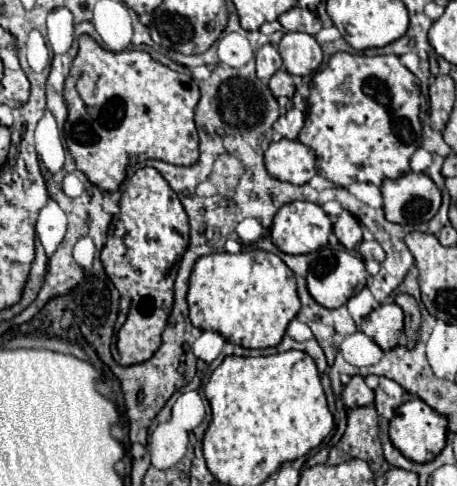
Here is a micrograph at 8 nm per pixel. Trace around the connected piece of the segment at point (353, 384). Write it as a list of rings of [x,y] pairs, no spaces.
[[[360,375],[352,377],[350,383],[344,387],[342,391],[342,399],[346,407],[364,407],[364,405],[372,405],[374,403],[374,391],[366,387],[364,379]]]

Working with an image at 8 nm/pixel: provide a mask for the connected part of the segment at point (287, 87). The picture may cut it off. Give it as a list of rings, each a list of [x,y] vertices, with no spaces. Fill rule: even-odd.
[[[280,69],[280,71],[276,71],[274,75],[272,75],[272,79],[270,79],[270,91],[274,93],[274,97],[292,97],[294,95],[294,81],[292,81],[292,75],[288,73],[288,71],[284,71],[284,69]]]

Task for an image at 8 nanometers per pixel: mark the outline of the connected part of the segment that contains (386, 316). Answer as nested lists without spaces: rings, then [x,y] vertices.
[[[396,303],[380,305],[362,321],[362,331],[374,339],[384,351],[398,345],[404,327],[404,313]]]

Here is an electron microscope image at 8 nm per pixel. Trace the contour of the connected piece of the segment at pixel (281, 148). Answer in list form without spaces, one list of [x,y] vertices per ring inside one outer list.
[[[280,139],[264,153],[266,169],[272,177],[294,185],[304,185],[316,175],[316,155],[300,141]]]

